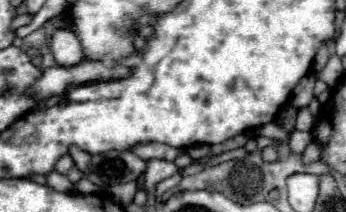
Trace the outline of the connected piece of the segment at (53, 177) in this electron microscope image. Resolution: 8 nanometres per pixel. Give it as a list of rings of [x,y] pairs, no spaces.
[[[54,170],[46,174],[46,182],[48,182],[50,188],[54,188],[54,190],[58,190],[58,192],[72,192],[72,190],[74,190],[74,184],[72,184],[64,174],[54,172]]]

